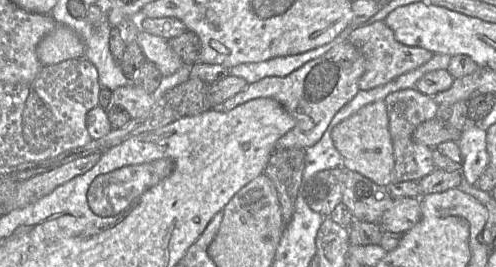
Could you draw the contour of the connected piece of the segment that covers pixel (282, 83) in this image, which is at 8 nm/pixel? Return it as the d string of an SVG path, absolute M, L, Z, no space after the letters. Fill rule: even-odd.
M342 42L287 76L265 77L247 85L244 90L226 100L219 109L229 111L262 97L275 99L295 119L295 126L277 140L275 151L312 147L322 138L335 114L360 90L359 81L365 72L365 65L362 53L350 42Z

